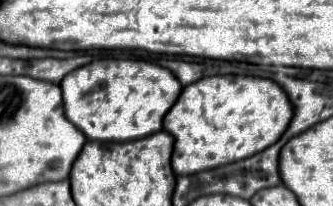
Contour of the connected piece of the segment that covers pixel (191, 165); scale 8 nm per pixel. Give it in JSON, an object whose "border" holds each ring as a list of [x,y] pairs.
{"border":[[[216,75],[190,83],[164,117],[164,131],[174,137],[174,175],[200,173],[264,151],[280,139],[292,115],[288,95],[270,79]]]}

